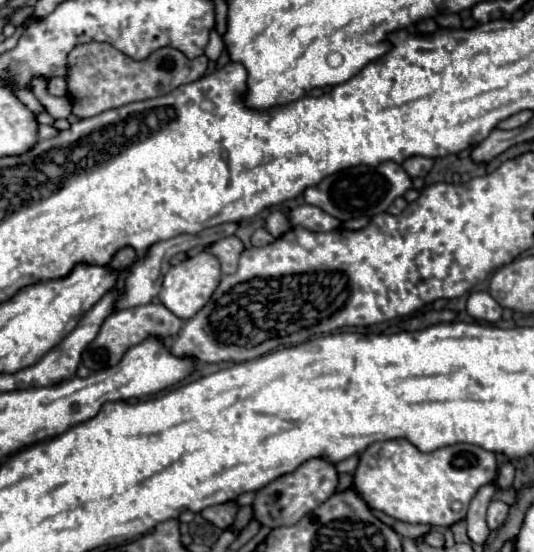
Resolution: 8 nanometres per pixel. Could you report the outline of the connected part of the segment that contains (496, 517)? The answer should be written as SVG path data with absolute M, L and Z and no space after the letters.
M491 501L489 509L487 509L487 525L491 531L495 531L497 527L501 527L505 523L509 515L509 505L505 505L503 501Z

